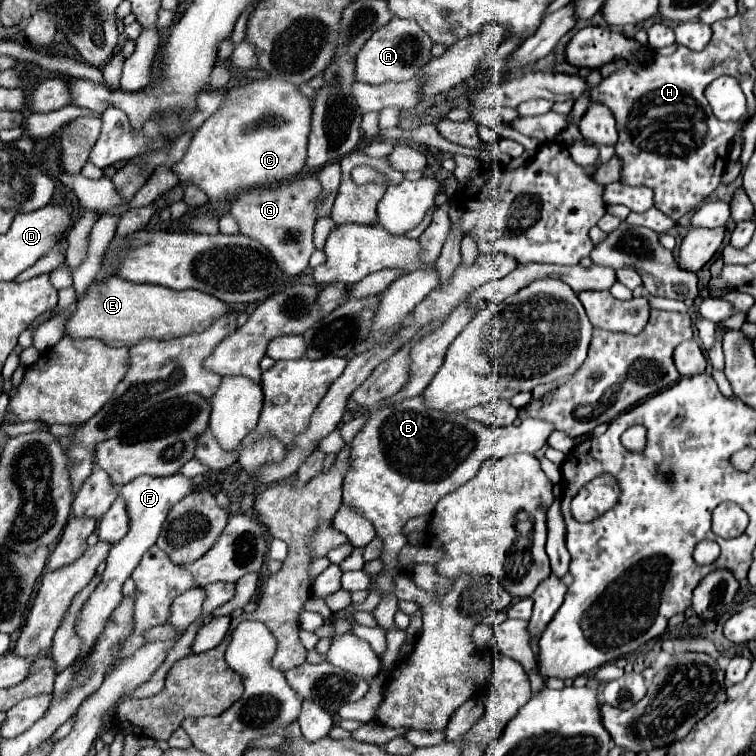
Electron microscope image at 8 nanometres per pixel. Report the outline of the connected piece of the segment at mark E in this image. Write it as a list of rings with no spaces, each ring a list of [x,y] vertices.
[[[111,276],[105,284],[93,282],[79,300],[75,314],[67,320],[67,336],[99,338],[107,346],[131,348],[145,338],[171,340],[193,332],[203,332],[217,318],[233,312],[233,308],[201,290],[171,290],[157,284],[137,284],[119,276]]]

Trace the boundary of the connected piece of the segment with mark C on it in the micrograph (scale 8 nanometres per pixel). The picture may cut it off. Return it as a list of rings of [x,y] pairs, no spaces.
[[[267,78],[231,88],[225,104],[195,132],[187,154],[173,166],[181,182],[195,182],[209,200],[225,200],[237,190],[273,186],[305,168],[311,100],[297,86]]]

